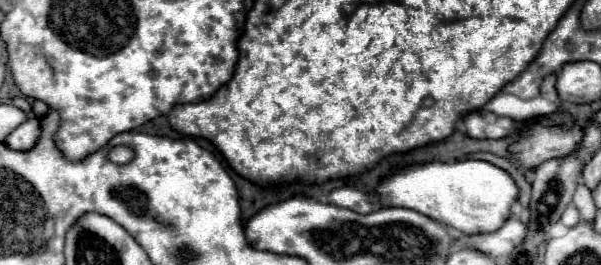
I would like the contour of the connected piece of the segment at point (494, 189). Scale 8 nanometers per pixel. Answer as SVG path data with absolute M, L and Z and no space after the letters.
M467 159L457 163L433 161L405 167L381 181L377 195L383 207L407 207L455 227L465 235L479 235L493 233L511 219L511 205L519 199L519 187L505 169L487 161Z

